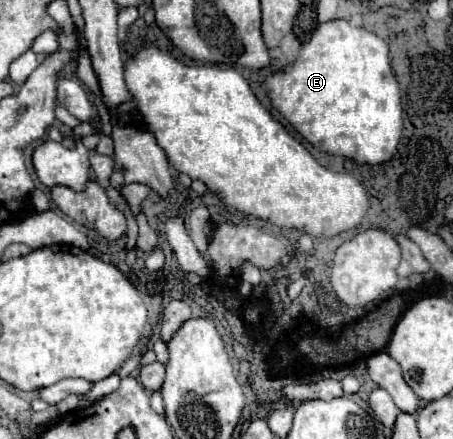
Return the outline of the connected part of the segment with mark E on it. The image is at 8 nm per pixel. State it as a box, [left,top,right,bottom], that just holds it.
[263,19,403,165]

